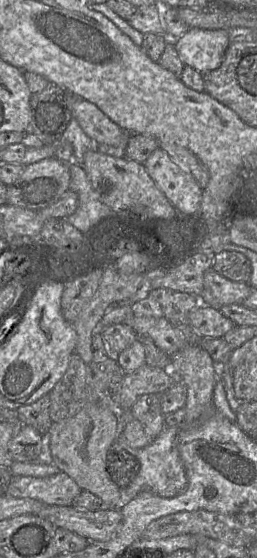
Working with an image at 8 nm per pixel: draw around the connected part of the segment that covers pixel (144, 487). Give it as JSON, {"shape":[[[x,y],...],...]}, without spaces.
{"shape":[[[165,426],[158,437],[148,446],[141,449],[128,449],[128,451],[138,459],[140,470],[128,487],[120,488],[118,507],[111,509],[118,509],[120,511],[123,506],[143,491],[150,491],[161,497],[169,498],[185,490],[188,480],[178,451],[178,432],[179,428]]]}

